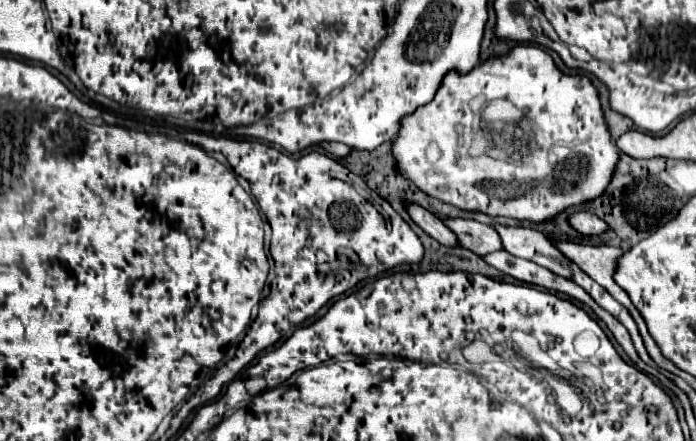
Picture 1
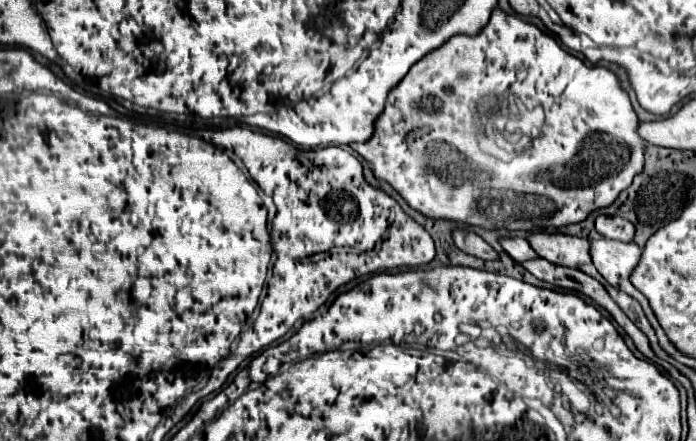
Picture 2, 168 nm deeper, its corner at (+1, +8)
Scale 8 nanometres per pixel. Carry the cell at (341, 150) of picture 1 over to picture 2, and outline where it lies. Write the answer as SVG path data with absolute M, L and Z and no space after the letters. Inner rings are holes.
M496 8L482 34L474 38L450 38L442 50L436 50L422 58L422 62L414 64L408 76L390 92L386 110L376 122L374 136L364 144L350 144L350 148L368 160L376 178L390 182L414 210L428 218L448 218L462 224L482 226L486 230L542 230L546 226L560 228L582 222L592 210L612 204L616 196L630 186L634 174L642 172L646 148L646 142L634 134L636 128L638 118L632 110L630 98L610 70L602 66L586 66L540 28ZM456 90L460 98L458 104L454 102ZM488 92L500 96L500 125L485 125L477 112L476 100ZM518 100L528 110L536 106L544 110L546 120L537 138L507 131L506 121L510 113L520 117ZM487 129L494 130L495 136L485 136L483 133ZM512 145L516 148L506 154ZM438 164L444 168L440 170ZM450 170L470 170L466 176L468 180L448 180L444 174L450 174ZM484 190L498 196L482 198L480 194Z

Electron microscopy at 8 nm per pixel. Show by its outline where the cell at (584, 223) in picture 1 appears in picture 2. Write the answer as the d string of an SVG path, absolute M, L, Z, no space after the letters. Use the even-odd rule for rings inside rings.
M600 214L594 220L596 230L604 236L604 238L614 238L614 240L622 240L622 242L630 242L634 236L634 224L620 218L620 216L606 216Z

